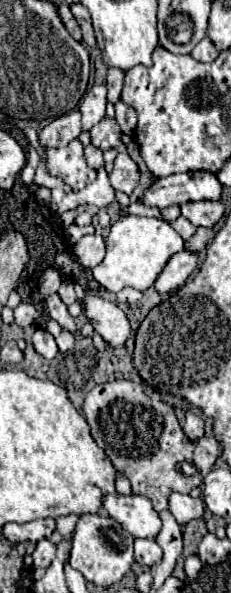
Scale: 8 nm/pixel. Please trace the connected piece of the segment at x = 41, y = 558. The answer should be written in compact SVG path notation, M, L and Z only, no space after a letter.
M40 540L34 554L32 554L34 566L36 568L48 568L54 556L56 556L56 546L50 540Z

